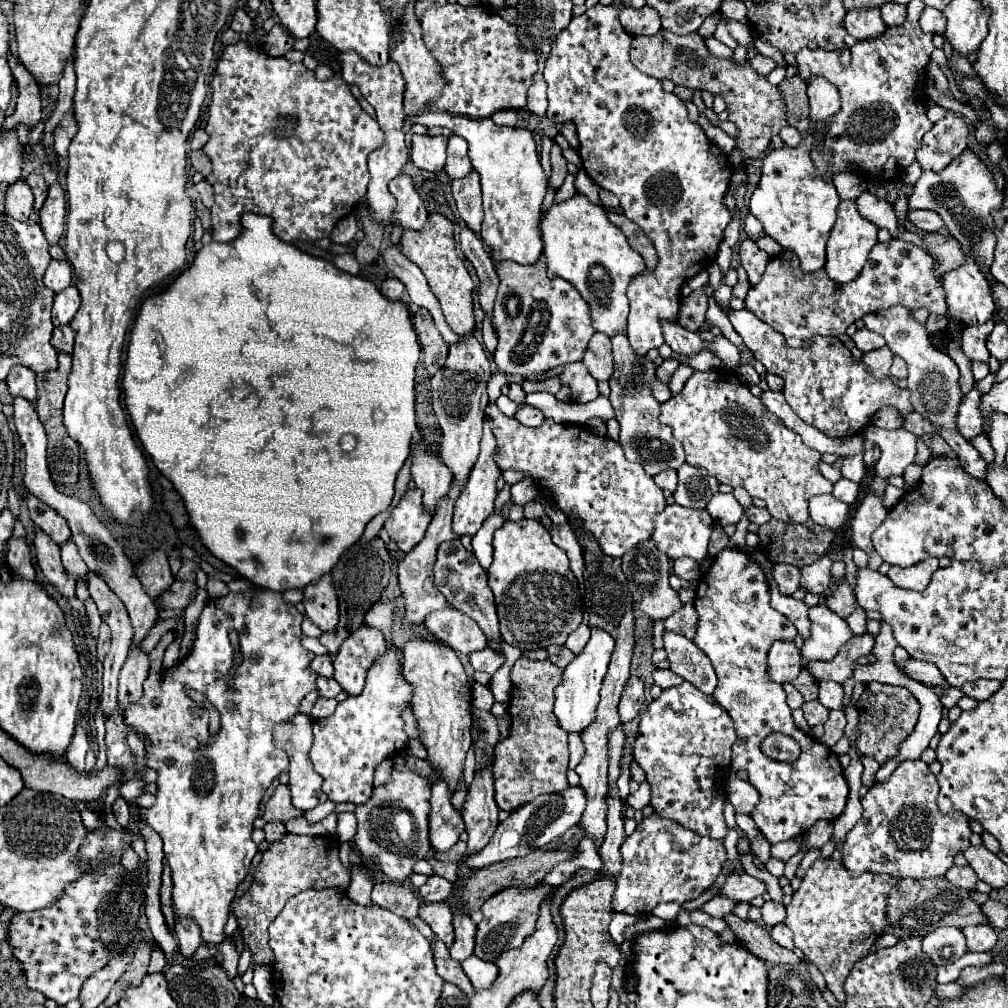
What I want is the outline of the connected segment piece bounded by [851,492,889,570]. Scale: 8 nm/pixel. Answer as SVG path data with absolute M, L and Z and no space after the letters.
M867 492L867 496L863 498L861 506L857 508L853 520L851 520L851 530L853 530L853 546L865 550L871 558L869 558L869 568L877 570L881 566L883 560L879 560L877 552L871 546L871 534L873 530L877 530L881 526L881 522L887 516L887 506L883 504L883 496L877 492Z

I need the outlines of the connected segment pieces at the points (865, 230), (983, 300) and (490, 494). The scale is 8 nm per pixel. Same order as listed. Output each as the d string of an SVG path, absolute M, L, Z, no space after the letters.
M855 200L841 202L837 208L837 222L827 242L827 264L825 264L827 276L839 284L855 280L857 274L863 270L869 252L875 244L877 244L877 226L859 214Z
M971 258L943 276L943 288L947 292L949 314L963 326L979 326L993 318L997 306L993 302L991 286Z
M485 416L485 426L483 426L483 438L481 438L481 454L471 468L471 474L465 482L465 488L461 490L461 496L455 502L455 516L453 516L453 532L457 536L463 534L475 534L483 522L493 514L493 502L497 498L497 478L501 476L501 468L495 462L497 458L497 438L493 436L493 420Z

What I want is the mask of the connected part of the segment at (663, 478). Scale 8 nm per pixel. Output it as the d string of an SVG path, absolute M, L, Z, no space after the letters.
M665 470L665 472L657 474L653 480L655 480L655 484L657 484L659 488L663 488L663 490L675 492L675 488L677 488L677 472L675 472L675 470Z

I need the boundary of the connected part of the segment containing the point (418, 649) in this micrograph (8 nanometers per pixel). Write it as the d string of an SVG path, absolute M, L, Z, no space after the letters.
M407 640L403 648L403 674L415 686L415 696L411 700L413 714L419 722L421 744L425 744L429 756L427 760L441 772L449 788L457 788L463 778L465 754L471 746L471 696L467 686L467 674L459 656L453 648L437 640Z

